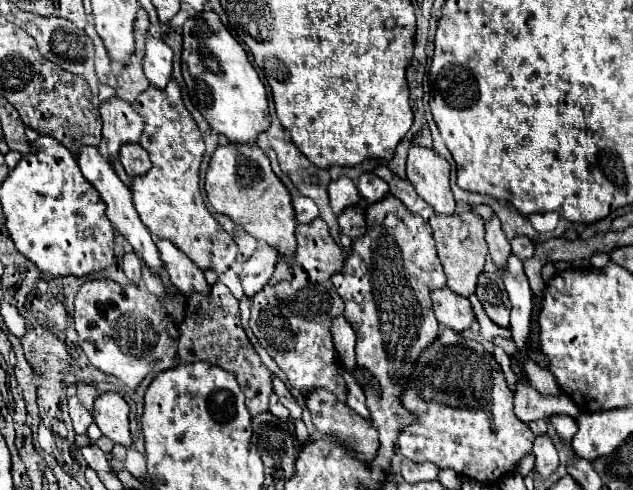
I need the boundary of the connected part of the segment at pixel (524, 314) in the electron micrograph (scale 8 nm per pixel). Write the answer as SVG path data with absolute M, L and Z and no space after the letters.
M516 255L508 257L508 265L502 271L502 281L506 285L510 303L512 303L512 321L510 331L514 343L524 351L528 333L530 333L530 315L532 315L532 291L524 275L522 261Z

